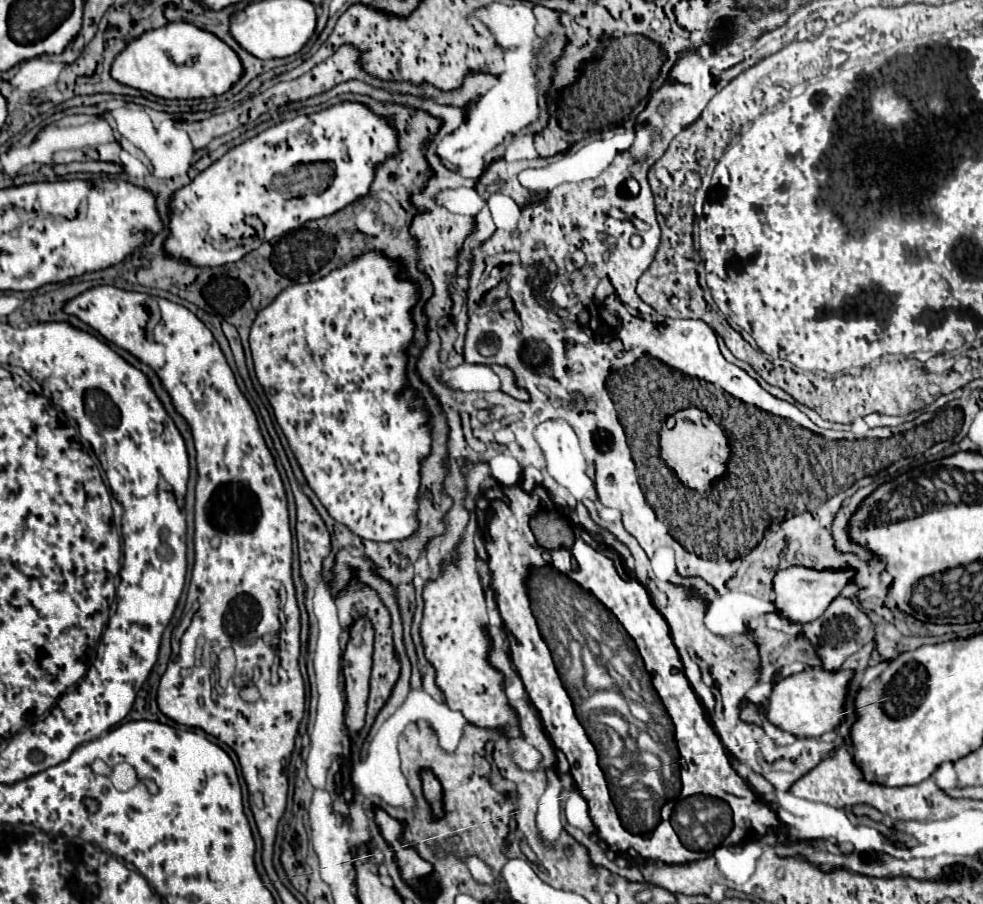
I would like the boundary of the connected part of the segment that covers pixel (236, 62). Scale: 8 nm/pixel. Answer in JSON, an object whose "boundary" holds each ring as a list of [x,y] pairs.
{"boundary":[[[167,23],[133,39],[115,59],[111,75],[123,85],[163,99],[199,99],[229,91],[241,79],[243,65],[237,53],[213,33],[191,23]]]}

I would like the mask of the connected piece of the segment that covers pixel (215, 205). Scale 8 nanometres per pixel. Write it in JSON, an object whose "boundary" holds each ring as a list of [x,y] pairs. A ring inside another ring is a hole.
{"boundary":[[[341,103],[333,105],[321,113],[313,113],[309,117],[299,115],[291,121],[283,121],[275,127],[265,129],[263,133],[243,141],[241,145],[229,149],[221,159],[201,171],[189,185],[177,189],[171,197],[171,213],[169,213],[169,235],[163,243],[163,251],[185,263],[193,263],[195,267],[219,267],[225,263],[235,263],[245,257],[249,251],[257,249],[263,241],[279,237],[287,231],[299,229],[307,221],[321,219],[333,215],[355,199],[363,197],[369,191],[373,181],[375,165],[385,161],[387,157],[397,153],[395,145],[395,129],[387,125],[385,119],[375,117],[365,105],[359,103]],[[297,163],[335,163],[337,171],[331,185],[319,195],[303,195],[303,197],[283,197],[275,189],[271,189],[271,179],[279,171],[287,171],[289,165]]]}

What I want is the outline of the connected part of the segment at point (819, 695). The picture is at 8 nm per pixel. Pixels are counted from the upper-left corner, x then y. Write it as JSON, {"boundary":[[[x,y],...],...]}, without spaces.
{"boundary":[[[801,671],[789,675],[773,685],[765,703],[765,715],[781,731],[797,737],[819,737],[843,721],[843,703],[851,675],[851,671]]]}

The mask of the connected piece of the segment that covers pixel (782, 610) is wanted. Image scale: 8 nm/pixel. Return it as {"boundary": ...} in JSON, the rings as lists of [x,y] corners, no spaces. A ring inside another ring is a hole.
{"boundary":[[[789,567],[775,575],[773,593],[775,593],[775,613],[791,623],[809,623],[823,615],[827,605],[839,595],[839,591],[849,585],[853,571],[815,571],[805,567]]]}

